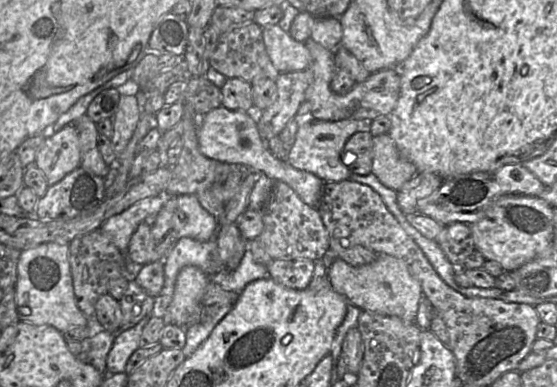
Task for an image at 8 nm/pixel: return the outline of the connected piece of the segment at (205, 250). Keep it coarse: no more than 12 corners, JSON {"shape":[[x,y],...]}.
{"shape":[[180,238],[163,259],[164,286],[153,317],[167,319],[179,271],[209,277],[223,268],[215,239]]}

